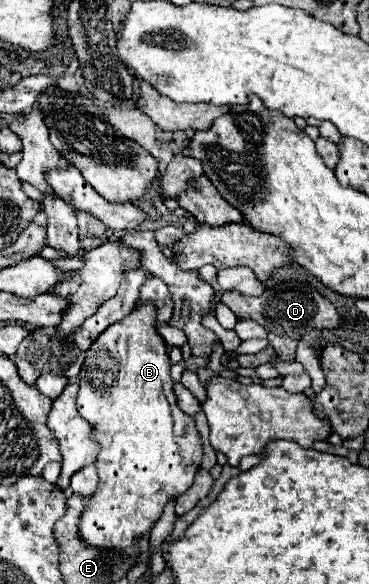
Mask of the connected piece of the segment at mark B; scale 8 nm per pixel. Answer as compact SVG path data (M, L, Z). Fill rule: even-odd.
M138 304L124 320L108 326L94 340L92 348L86 352L86 358L84 358L84 364L82 364L82 370L80 370L78 412L80 412L82 418L86 418L92 424L92 428L94 428L94 436L92 438L96 442L100 442L100 454L96 458L96 468L98 468L100 482L98 482L98 488L96 488L94 496L88 500L88 504L86 504L84 512L82 512L82 518L80 518L80 536L84 538L86 544L94 544L94 546L102 546L102 548L116 548L116 550L122 550L124 554L138 556L138 546L134 546L134 538L138 538L144 532L148 532L154 526L154 522L160 518L164 504L170 498L177 498L180 494L183 494L194 482L194 476L196 476L196 472L200 468L200 460L202 460L202 442L200 442L200 434L198 434L198 430L194 426L194 420L190 416L186 416L178 408L178 404L176 404L171 368L172 362L170 362L170 356L168 356L168 346L166 346L164 338L156 330L156 308L152 308L152 304Z

